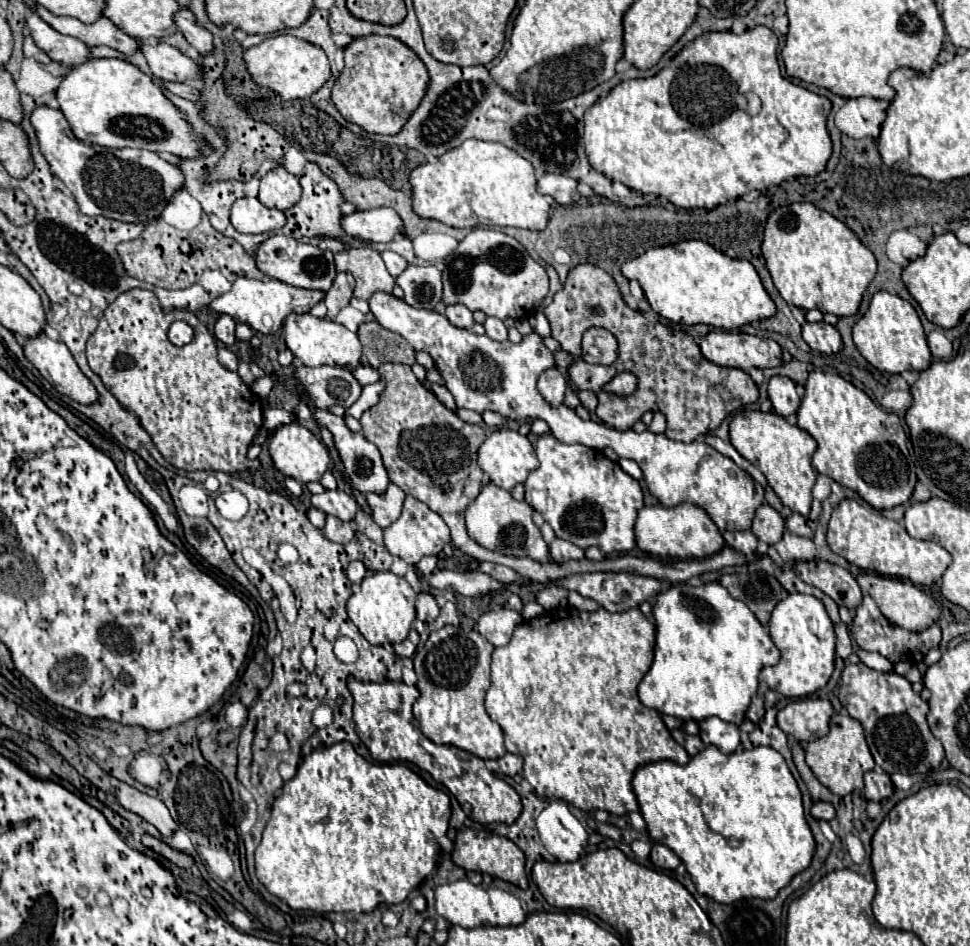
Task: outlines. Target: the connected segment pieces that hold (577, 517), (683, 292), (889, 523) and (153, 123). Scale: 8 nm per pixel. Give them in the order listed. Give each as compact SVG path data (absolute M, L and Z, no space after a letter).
M550 433L538 437L536 455L540 467L524 483L526 503L542 513L556 537L572 541L582 549L594 545L606 555L628 553L636 547L634 523L638 511L644 507L644 495L634 477L624 473L604 453L578 443L566 445Z
M700 239L652 247L644 255L626 261L622 275L640 283L650 307L658 315L682 325L706 323L718 329L734 329L776 313L776 305L750 261L730 259Z
M844 499L834 507L828 521L826 539L830 549L848 559L848 563L858 565L864 571L874 571L878 575L910 579L914 585L932 585L942 577L952 561L950 553L938 543L912 539L902 523L884 517L878 509L856 499Z
M90 59L74 67L56 89L56 99L70 129L84 143L148 149L180 159L198 159L214 153L208 141L194 133L186 115L154 83L152 75L126 59Z

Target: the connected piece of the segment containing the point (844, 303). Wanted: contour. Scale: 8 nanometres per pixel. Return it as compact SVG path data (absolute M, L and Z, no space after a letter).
M792 203L770 213L764 227L762 255L780 295L800 309L820 309L836 317L854 315L876 273L876 259L868 247L834 215L812 205Z

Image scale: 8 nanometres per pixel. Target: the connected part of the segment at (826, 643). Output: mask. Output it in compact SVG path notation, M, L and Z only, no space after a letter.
M788 595L774 607L768 629L774 645L780 649L780 663L762 669L762 681L784 697L806 697L822 689L834 671L836 653L836 633L824 603L812 595Z

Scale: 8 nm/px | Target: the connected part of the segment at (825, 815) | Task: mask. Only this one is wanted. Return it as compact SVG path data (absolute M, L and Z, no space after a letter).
M826 801L814 803L812 809L810 809L810 813L812 813L812 817L816 817L816 819L826 819L826 821L832 821L834 815L836 815L834 807L832 807L830 803L826 803Z

